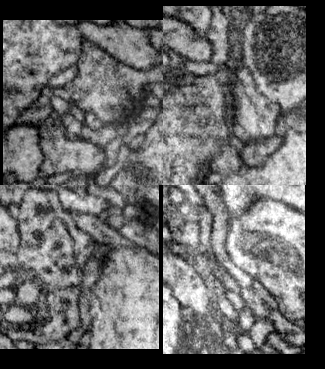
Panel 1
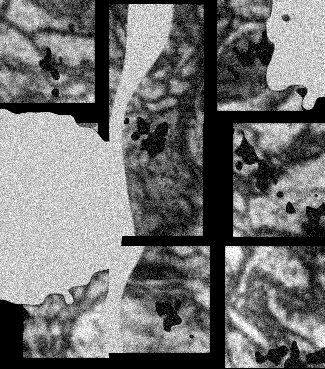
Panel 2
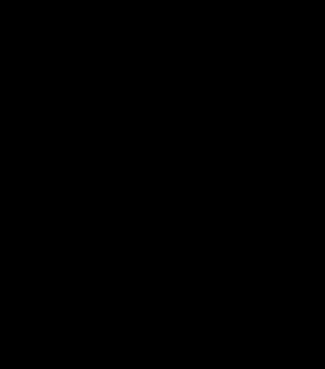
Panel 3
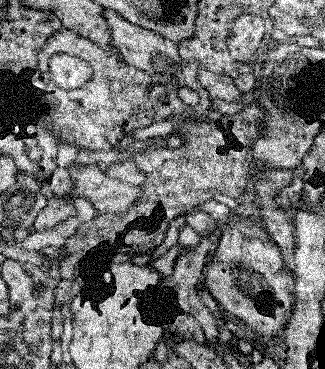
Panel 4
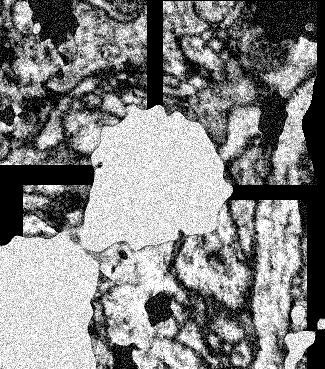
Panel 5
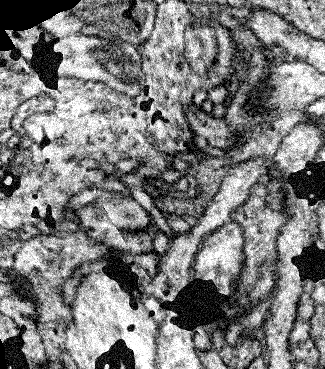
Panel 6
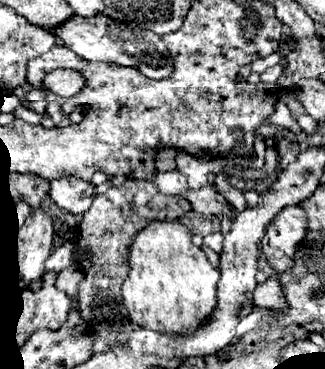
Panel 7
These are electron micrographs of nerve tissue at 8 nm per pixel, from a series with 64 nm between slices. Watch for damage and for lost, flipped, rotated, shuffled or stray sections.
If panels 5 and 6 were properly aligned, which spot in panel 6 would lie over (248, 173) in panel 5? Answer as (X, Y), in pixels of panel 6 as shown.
(251, 214)

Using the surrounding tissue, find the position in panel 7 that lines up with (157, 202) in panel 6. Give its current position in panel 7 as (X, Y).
(225, 181)

